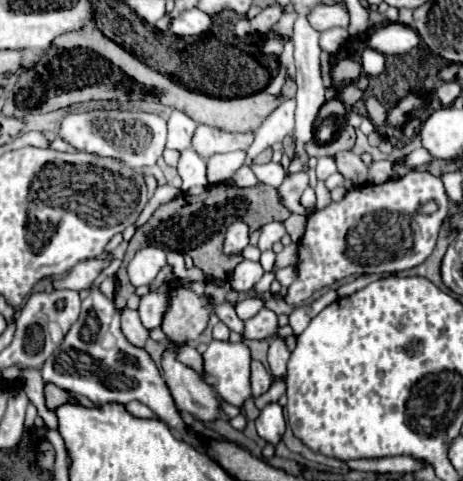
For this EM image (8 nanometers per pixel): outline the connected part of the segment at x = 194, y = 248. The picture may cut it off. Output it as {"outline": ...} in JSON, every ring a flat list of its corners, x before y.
{"outline":[[219,183,219,185,209,187,201,195,183,195,183,193,177,195,169,203,159,205,155,213,151,215,151,219,141,229,137,229,137,233,133,235,133,241,129,241,129,249,117,271,119,289,115,295,115,309,121,313,121,309,125,307,125,301,135,291,135,287,131,285,127,277,127,263,139,249,147,245,155,245,155,247,165,247,165,251,179,251,183,255,191,255,193,263,201,267,209,279,227,281,235,265,241,261,239,255,223,253,223,239,225,239,227,225,241,219,243,223,249,225,249,231,253,233,271,221,285,221,289,215,291,215,289,209,277,201,275,189,265,183,257,183,253,187,237,187,233,183]]}

